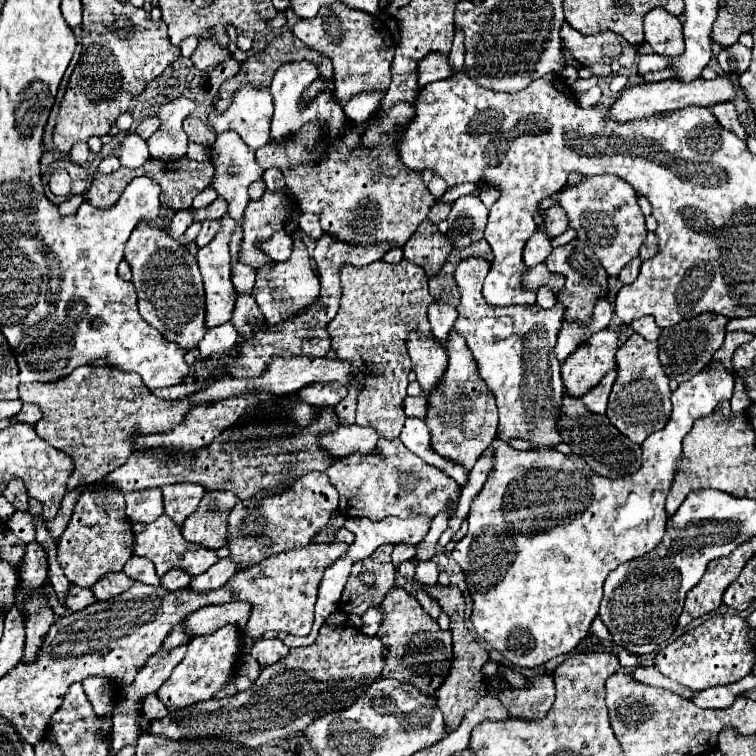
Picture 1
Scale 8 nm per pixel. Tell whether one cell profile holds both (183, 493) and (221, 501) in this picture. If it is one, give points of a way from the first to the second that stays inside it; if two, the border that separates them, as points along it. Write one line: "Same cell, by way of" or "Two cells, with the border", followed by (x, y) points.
Two cells, with the border (181, 525), (186, 521), (186, 518), (188, 518), (190, 514), (193, 514), (198, 509), (200, 500), (204, 497), (204, 494), (207, 491)

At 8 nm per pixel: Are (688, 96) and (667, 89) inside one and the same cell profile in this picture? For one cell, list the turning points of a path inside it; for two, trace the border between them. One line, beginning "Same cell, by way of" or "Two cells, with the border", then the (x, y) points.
Same cell, by way of (680, 93)

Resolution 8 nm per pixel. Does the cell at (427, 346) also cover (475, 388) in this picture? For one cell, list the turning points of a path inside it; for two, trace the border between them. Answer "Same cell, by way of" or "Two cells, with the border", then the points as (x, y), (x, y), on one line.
Two cells, with the border (427, 395), (430, 395), (432, 392), (434, 392), (434, 390), (436, 390), (438, 384), (442, 381), (443, 375), (446, 373), (449, 356), (445, 347)

